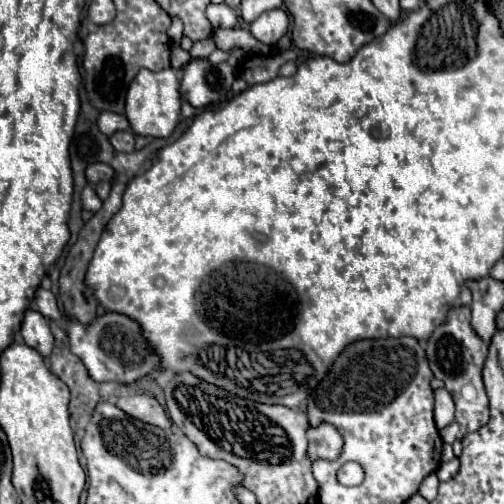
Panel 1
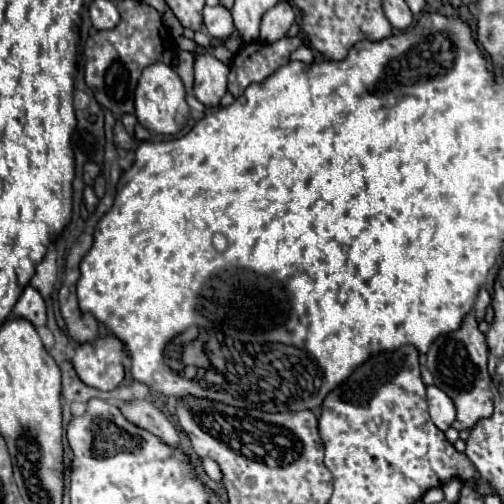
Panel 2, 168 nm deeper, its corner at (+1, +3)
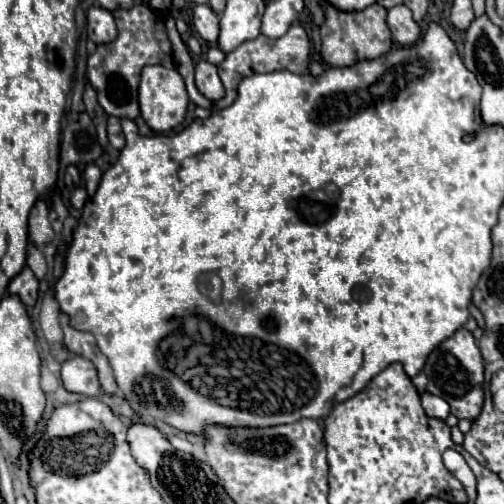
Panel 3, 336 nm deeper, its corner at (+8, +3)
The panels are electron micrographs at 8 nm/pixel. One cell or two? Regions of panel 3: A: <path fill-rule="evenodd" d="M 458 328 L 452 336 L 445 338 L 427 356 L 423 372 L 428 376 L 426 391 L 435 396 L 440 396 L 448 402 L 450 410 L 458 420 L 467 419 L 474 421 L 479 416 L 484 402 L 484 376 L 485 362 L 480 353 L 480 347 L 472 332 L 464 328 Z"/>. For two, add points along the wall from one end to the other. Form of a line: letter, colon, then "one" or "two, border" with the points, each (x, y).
A: one

